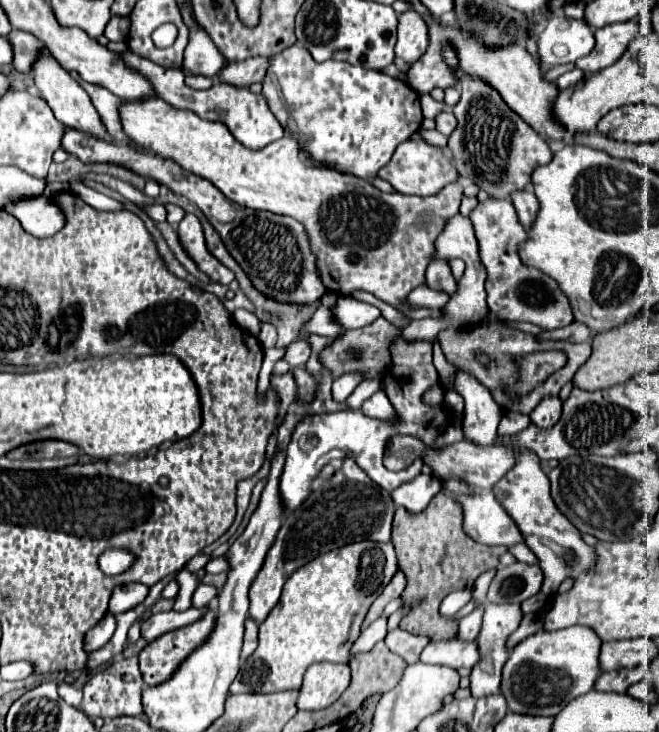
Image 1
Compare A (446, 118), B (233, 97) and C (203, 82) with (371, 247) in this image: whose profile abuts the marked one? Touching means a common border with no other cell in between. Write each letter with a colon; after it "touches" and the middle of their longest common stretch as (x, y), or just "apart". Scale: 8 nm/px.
A: apart
B: touches (218, 122)
C: apart

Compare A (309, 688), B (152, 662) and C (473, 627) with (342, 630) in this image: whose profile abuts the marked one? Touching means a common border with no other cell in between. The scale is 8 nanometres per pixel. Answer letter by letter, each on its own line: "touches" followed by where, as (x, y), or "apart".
A: touches (319, 662)
B: apart
C: apart

